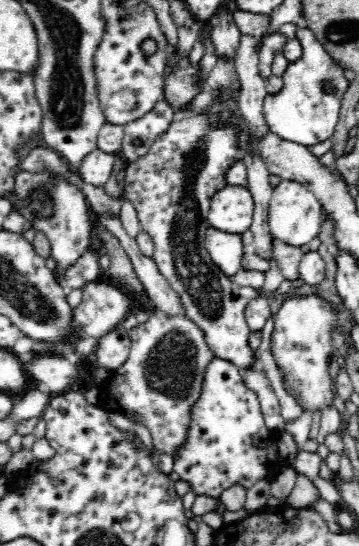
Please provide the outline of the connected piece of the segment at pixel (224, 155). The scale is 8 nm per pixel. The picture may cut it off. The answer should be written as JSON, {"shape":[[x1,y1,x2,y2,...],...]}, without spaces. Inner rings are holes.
{"shape":[[203,114,193,117,178,117,169,126,169,129,165,133,162,133,159,137,157,137,155,143,153,143,148,152,149,153,147,153,147,155,145,155,139,163,126,164,126,174,124,177,125,185,122,193,123,196,127,197,136,208,141,227,152,237,154,242,154,254,152,255,152,258,158,265,158,270,166,279,166,282,169,284,169,288,175,292,175,297,177,297,179,301,181,310,183,310,188,318,193,320,203,332,203,337,205,338,205,341,215,358,224,359,225,361,233,363,233,365,236,365,243,373,247,370,254,370,257,367,261,367,259,358,255,356,255,351,253,350,253,347,250,346,251,329,244,319,243,307,247,305,247,301,249,301,251,297,263,297,264,295,261,291,255,289,254,287,241,287,239,284,235,283,232,276,223,273,223,270,211,259,210,253,204,244,206,231,209,228,209,222,207,222,207,211,209,211,211,198,215,195,215,192,219,191,219,189,226,183,225,174,229,165,233,163,237,156,240,156,240,152,235,149,235,138,231,137,231,130,211,130,211,126,208,125,207,118,203,117]]}

